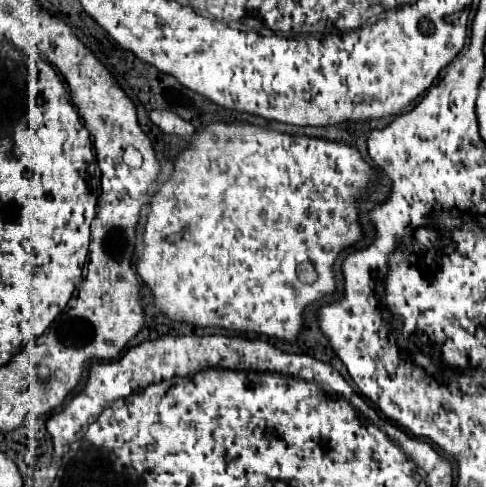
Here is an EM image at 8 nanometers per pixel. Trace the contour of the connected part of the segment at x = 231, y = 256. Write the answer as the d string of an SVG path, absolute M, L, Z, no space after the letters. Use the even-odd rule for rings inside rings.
M210 124L202 132L196 132L190 140L188 148L176 158L174 164L174 176L164 182L164 186L156 192L152 198L152 212L148 216L148 224L144 230L144 248L138 258L138 274L140 278L150 286L154 294L154 304L160 312L164 312L168 318L184 320L194 326L216 326L226 330L240 330L240 332L258 332L266 336L276 336L280 340L292 340L302 328L302 312L306 304L320 300L324 294L334 292L334 274L332 264L336 256L356 244L362 238L362 230L358 224L358 210L354 204L354 198L360 192L368 190L368 184L376 180L374 170L362 160L360 152L354 146L338 144L338 142L326 142L320 138L308 138L308 136L290 136L280 134L276 130L266 130L260 126L238 126L238 124ZM312 262L318 278L312 284L304 284L298 280L298 264Z

